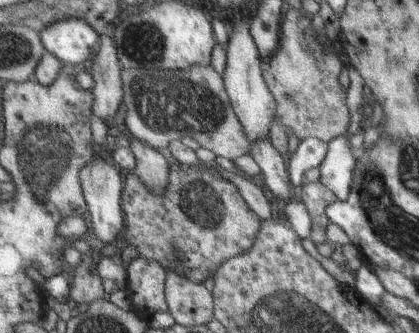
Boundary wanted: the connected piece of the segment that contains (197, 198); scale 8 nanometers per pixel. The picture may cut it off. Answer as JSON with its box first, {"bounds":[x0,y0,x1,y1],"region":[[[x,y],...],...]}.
{"bounds":[121,163,264,284],"region":[[[173,163],[168,165],[165,188],[159,192],[149,190],[134,170],[125,172],[122,209],[126,228],[121,243],[134,246],[137,257],[158,262],[165,271],[173,270],[195,284],[203,284],[206,277],[217,276],[229,258],[252,249],[264,220],[249,210],[231,182],[216,173],[215,165]]]}

